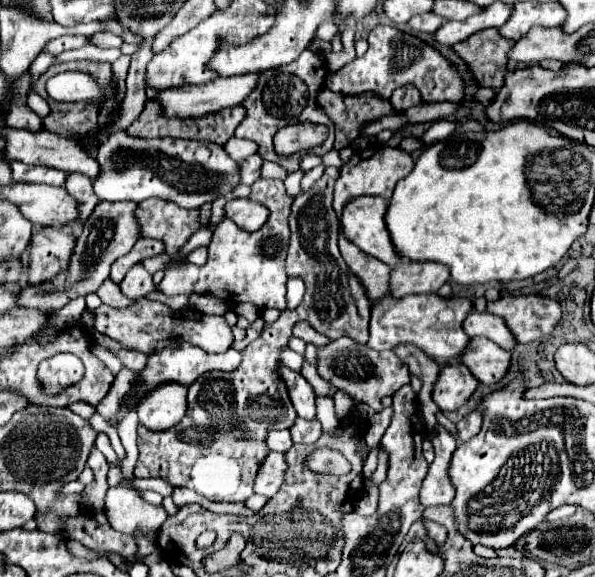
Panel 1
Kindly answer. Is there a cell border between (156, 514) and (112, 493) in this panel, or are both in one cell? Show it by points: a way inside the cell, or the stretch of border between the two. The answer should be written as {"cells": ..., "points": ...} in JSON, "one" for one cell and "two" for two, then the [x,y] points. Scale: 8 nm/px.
{"cells":"one","points":[[134,507]]}

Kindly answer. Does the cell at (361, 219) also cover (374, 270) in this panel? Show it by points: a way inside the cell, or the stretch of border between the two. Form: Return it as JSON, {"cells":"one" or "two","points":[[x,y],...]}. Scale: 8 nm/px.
{"cells":"two","points":[[341,232],[365,254],[370,254],[373,258],[377,258],[377,260],[392,267]]}

